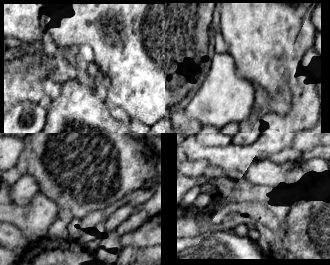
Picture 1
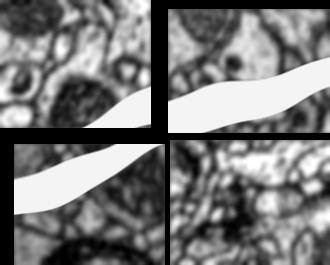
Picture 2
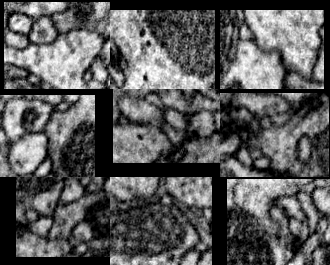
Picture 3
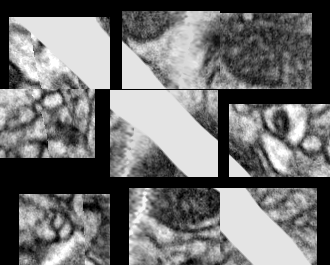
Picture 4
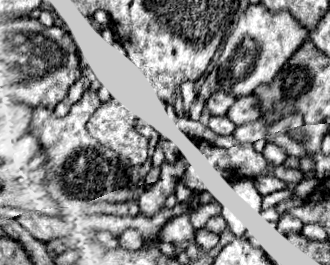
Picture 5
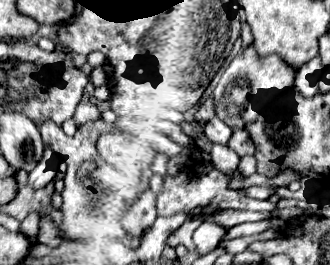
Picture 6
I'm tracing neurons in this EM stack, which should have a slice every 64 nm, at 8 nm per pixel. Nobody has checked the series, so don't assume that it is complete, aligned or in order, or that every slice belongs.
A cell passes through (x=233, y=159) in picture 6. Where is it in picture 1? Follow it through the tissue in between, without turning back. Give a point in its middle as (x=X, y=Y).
(x=214, y=138)

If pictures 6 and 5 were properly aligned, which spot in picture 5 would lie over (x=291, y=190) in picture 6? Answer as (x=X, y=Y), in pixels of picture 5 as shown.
(x=321, y=151)

